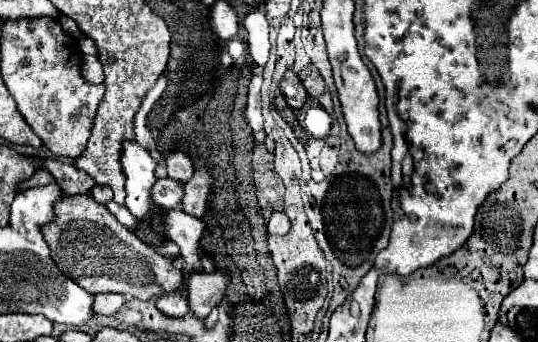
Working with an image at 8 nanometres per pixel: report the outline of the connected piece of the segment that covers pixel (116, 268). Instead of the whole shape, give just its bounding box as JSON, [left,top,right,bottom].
[43,196,183,300]

